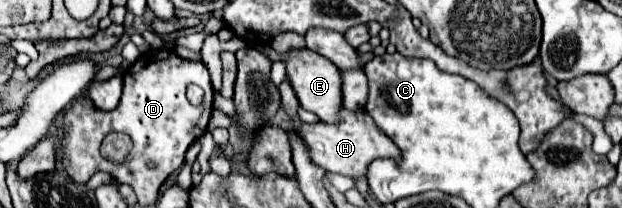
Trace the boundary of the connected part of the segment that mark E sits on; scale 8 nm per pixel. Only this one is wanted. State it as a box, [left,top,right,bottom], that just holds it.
[266,48,342,124]

